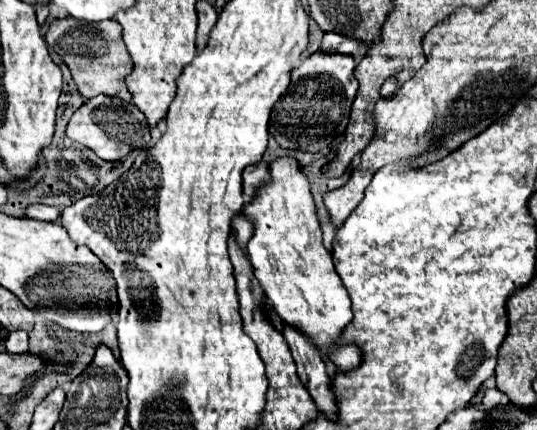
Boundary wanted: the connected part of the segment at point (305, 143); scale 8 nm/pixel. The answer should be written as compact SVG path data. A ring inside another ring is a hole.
M317 50L309 54L301 66L291 70L291 84L273 106L269 122L269 132L285 150L319 152L331 146L331 142L345 132L351 102L357 92L353 68L355 58L351 54L327 54Z

